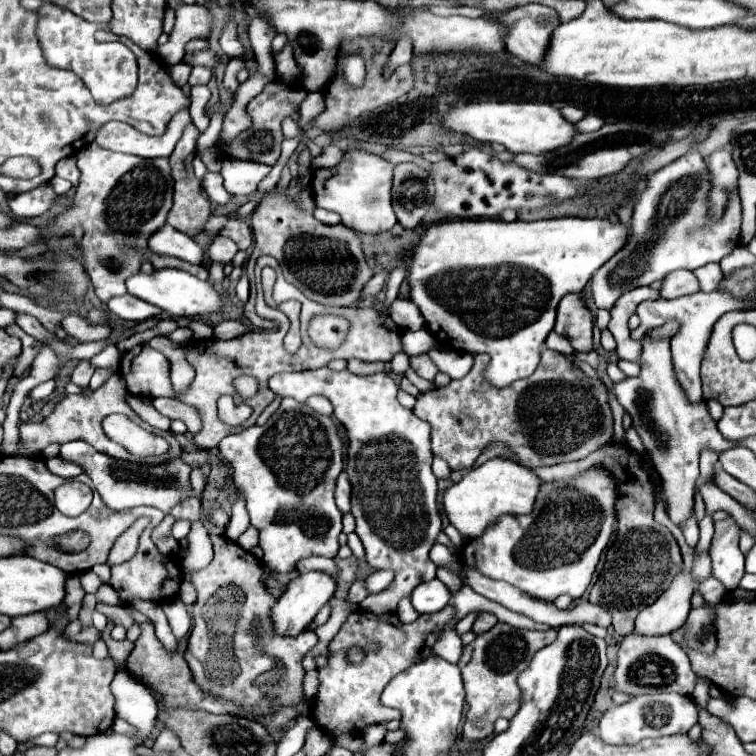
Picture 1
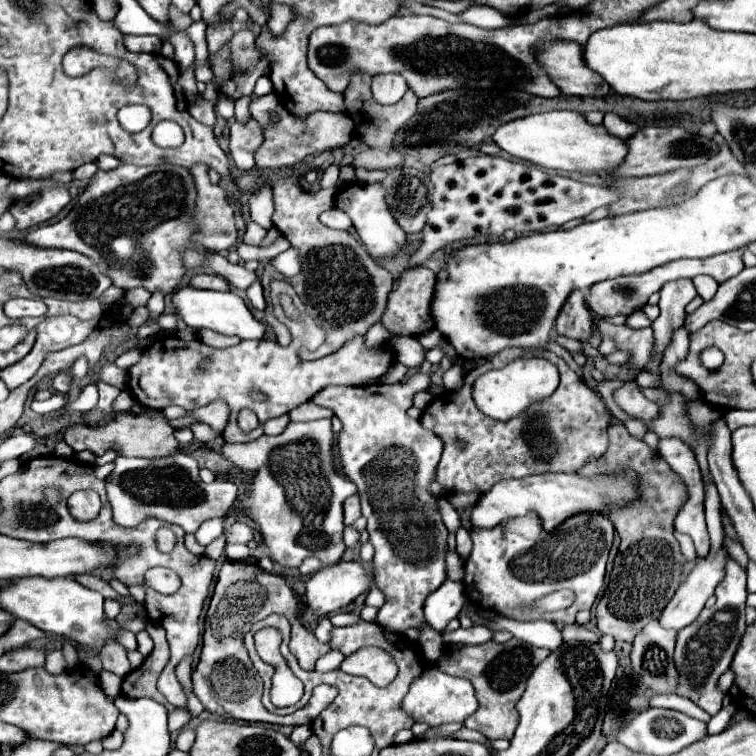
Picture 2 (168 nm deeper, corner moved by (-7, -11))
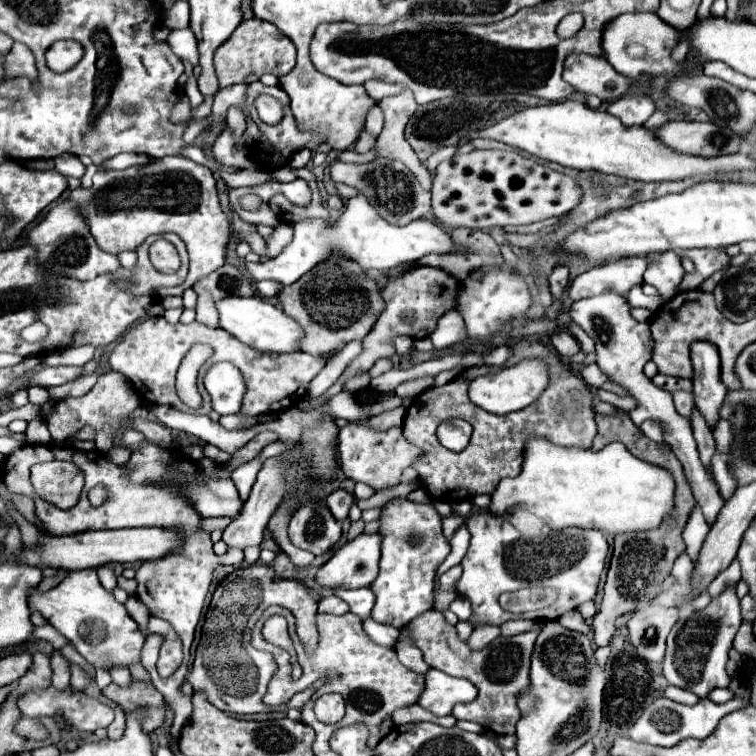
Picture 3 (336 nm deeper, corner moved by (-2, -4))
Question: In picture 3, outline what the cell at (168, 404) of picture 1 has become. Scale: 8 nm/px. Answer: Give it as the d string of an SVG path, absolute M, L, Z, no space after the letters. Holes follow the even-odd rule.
M230 363L212 365L204 377L206 391L212 397L212 409L218 415L238 413L244 397L244 381L240 371Z

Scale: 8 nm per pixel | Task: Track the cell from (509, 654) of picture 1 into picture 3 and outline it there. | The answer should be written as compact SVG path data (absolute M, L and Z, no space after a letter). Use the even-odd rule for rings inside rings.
M430 609L418 619L414 619L408 627L404 627L402 637L410 637L418 645L418 649L424 653L424 661L430 667L440 669L452 677L464 677L476 685L478 697L472 703L454 707L452 715L456 719L474 721L484 729L494 731L496 735L514 733L514 725L520 719L520 711L516 707L516 693L530 683L530 655L534 651L538 631L526 631L514 637L498 637L482 651L472 651L468 643L458 637L456 627L446 623L440 611Z

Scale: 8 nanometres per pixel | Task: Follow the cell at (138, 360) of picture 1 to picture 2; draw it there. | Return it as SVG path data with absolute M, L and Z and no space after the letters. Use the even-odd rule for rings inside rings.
M363 336L349 340L339 352L313 362L299 360L299 344L295 344L295 338L287 348L279 346L277 342L243 340L237 346L223 350L215 350L197 338L191 342L185 342L181 338L165 338L155 340L151 346L147 346L141 354L141 360L127 372L131 394L153 410L163 410L175 404L187 412L193 412L195 408L201 408L211 400L227 400L227 404L231 406L231 418L225 428L225 442L251 442L263 436L261 424L269 418L289 414L299 404L309 402L325 386L365 386L371 380L379 380L387 372L391 362L391 352L367 350L363 346ZM203 358L207 358L209 364L205 370L197 370ZM131 374L137 374L137 378L133 378ZM251 390L261 392L265 400L251 398ZM243 408L253 410L259 418L259 426L251 432L243 432L237 426L237 414Z

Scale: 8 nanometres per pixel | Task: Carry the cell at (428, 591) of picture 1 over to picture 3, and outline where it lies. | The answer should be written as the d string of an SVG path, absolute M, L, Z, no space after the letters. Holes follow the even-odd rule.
M456 565L452 569L448 569L444 575L440 575L438 579L438 589L434 591L434 609L438 609L440 613L448 611L450 603L458 597L456 593L456 583L460 579L460 573L462 573L462 567Z

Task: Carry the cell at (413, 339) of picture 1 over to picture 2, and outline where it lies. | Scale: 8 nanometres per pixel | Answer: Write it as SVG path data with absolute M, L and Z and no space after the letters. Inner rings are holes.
M393 336L389 340L389 344L393 348L395 360L401 362L401 364L405 364L407 368L421 366L421 362L425 360L423 346L419 344L419 340L415 336Z

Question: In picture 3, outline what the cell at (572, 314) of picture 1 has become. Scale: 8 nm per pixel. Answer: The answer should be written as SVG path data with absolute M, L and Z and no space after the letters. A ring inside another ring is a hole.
M558 265L554 267L554 271L550 273L548 277L548 283L550 283L550 293L554 299L560 299L570 283L570 277L568 277L568 267L566 265Z

